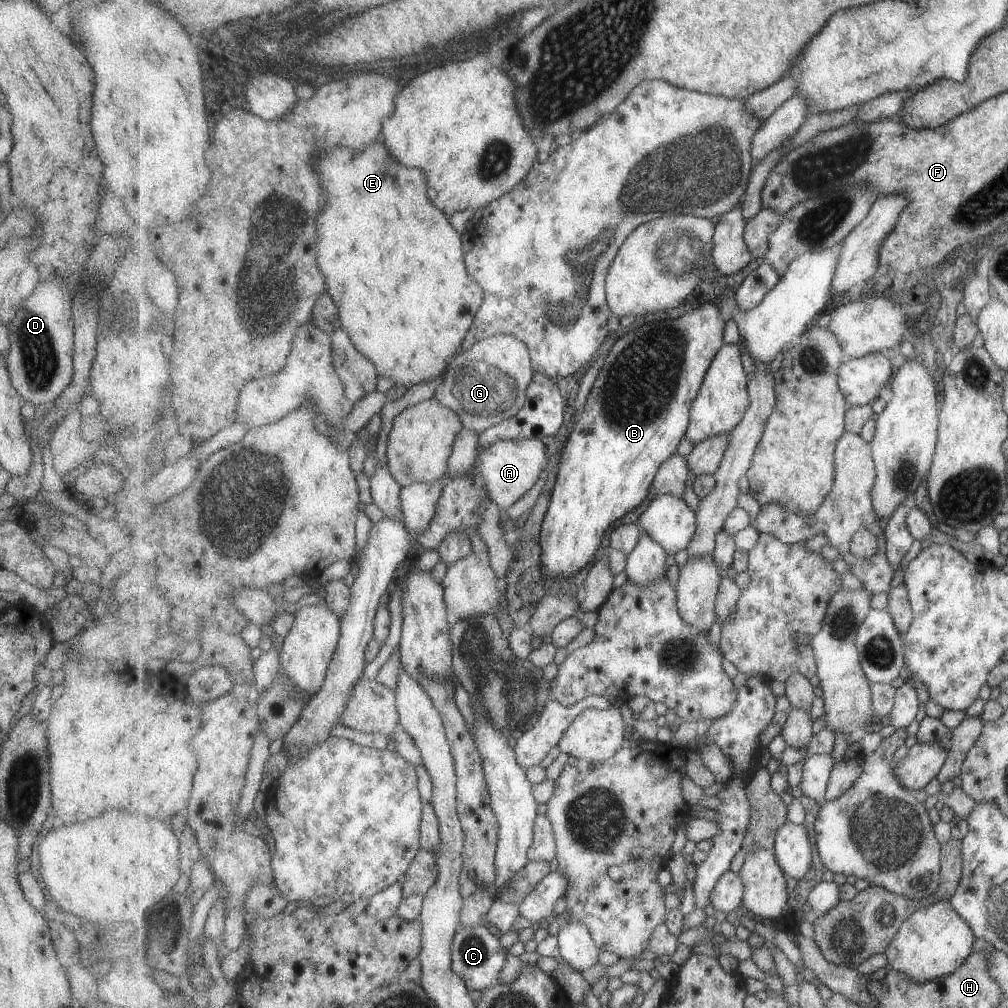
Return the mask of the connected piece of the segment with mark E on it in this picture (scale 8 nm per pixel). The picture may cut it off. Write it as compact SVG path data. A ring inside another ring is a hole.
M375 144L375 146L367 148L363 154L357 154L347 147L335 147L333 150L328 149L320 153L314 161L319 162L317 166L320 175L323 176L325 188L331 192L331 202L333 202L333 206L327 206L327 210L319 215L319 220L316 222L320 234L319 266L326 275L327 293L335 300L344 330L350 335L357 350L375 362L379 376L395 380L397 385L402 384L409 388L441 376L443 372L447 372L451 358L456 357L459 348L463 346L471 326L474 325L475 316L483 305L485 296L483 288L474 277L470 276L467 269L462 234L451 224L451 216L443 210L439 210L439 207L435 206L429 198L426 171L419 167L405 166L398 159L395 160L385 144L381 144L381 146Z

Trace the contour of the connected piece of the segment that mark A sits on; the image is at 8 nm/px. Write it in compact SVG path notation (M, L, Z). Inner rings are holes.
M503 438L478 453L477 464L487 484L488 498L500 509L511 508L519 502L537 484L541 472L547 467L547 446L537 438Z

